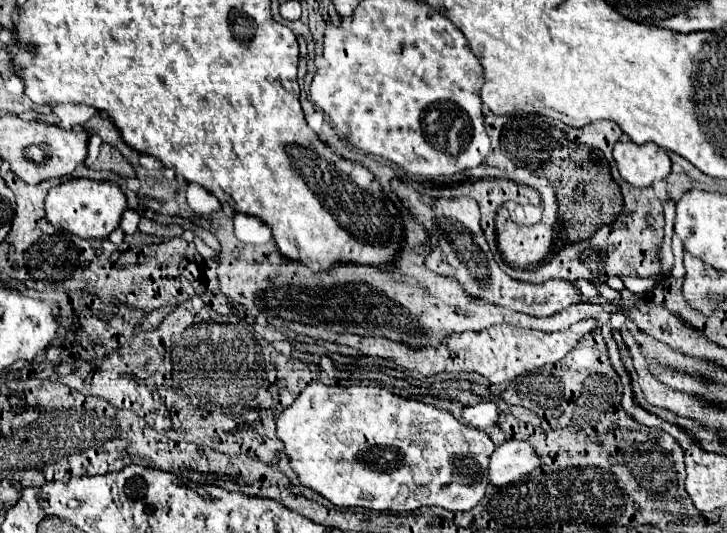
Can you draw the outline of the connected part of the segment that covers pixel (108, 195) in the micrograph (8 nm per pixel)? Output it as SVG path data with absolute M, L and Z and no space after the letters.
M70 179L48 191L44 207L50 225L78 235L80 239L104 239L120 225L120 215L126 209L126 197L116 183Z

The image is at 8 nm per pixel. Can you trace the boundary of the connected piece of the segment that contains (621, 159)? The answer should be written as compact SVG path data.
M616 143L614 161L624 181L634 187L650 187L654 181L662 181L670 175L670 157L656 145Z

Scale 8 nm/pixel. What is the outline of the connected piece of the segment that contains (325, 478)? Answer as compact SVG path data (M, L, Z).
M324 383L308 385L296 397L296 401L276 417L276 437L282 441L284 453L290 461L294 473L298 475L300 485L320 493L324 499L328 499L336 507L364 507L364 509L374 509L374 511L412 511L412 509L430 507L430 505L442 507L446 511L470 511L484 497L484 491L488 487L488 477L484 477L484 473L488 471L490 455L496 449L492 439L484 431L478 431L474 427L460 423L448 411L434 409L434 407L424 405L420 401L402 399L402 397L390 393L388 389L382 389L382 387L340 387L340 385L324 385Z

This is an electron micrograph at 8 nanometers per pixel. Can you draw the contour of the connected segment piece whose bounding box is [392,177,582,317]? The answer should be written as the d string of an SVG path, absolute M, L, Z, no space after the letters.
M400 177L392 179L392 189L402 199L404 207L408 207L412 211L412 215L416 219L420 219L420 223L424 223L426 229L430 231L434 249L426 261L428 269L432 269L434 273L454 275L464 285L464 289L468 289L468 293L472 293L476 297L476 301L494 303L494 305L508 307L508 309L514 309L514 311L520 311L520 313L526 313L532 317L550 317L550 315L556 315L558 311L582 301L578 287L566 279L546 281L542 285L510 279L498 267L488 243L484 241L484 233L480 229L480 211L478 211L476 201L472 201L470 197L436 199L436 203L432 203L428 195L422 195L412 185L402 181Z

